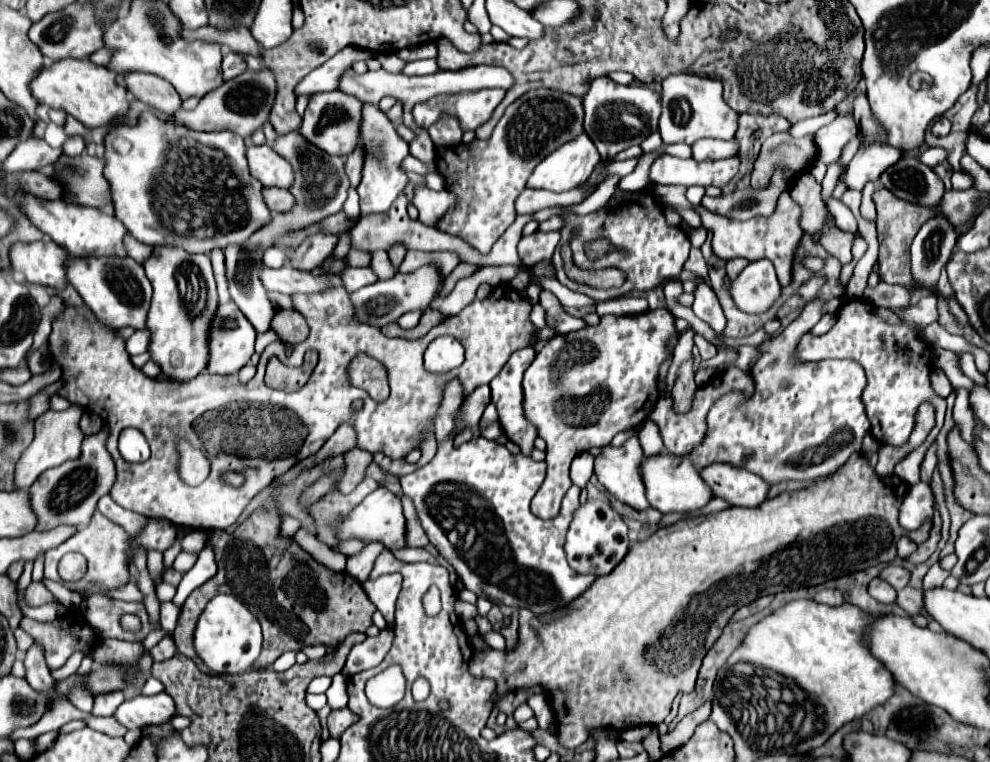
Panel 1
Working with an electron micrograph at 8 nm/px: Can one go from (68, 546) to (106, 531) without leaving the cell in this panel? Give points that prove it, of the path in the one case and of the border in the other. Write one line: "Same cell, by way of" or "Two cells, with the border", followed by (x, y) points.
Same cell, by way of (99, 534)

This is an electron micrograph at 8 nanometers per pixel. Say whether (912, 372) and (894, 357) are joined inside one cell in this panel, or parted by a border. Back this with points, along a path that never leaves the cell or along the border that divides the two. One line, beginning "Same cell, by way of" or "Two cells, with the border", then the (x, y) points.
Same cell, by way of (897, 366)

